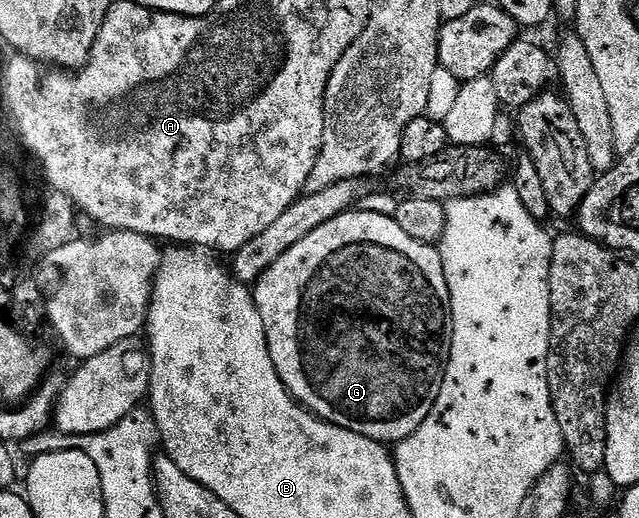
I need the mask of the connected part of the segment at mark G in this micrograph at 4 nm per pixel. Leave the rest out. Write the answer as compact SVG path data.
M351 209L320 225L320 229L308 233L304 241L296 241L296 245L292 245L279 261L258 278L252 294L261 321L264 322L269 353L272 354L279 377L290 390L290 394L319 418L335 423L338 427L347 427L352 433L366 435L377 443L397 445L416 433L428 413L432 413L450 360L450 294L444 277L442 253L437 246L408 237L408 233L404 233L404 229L400 229L400 225L396 225L393 218L376 212Z

